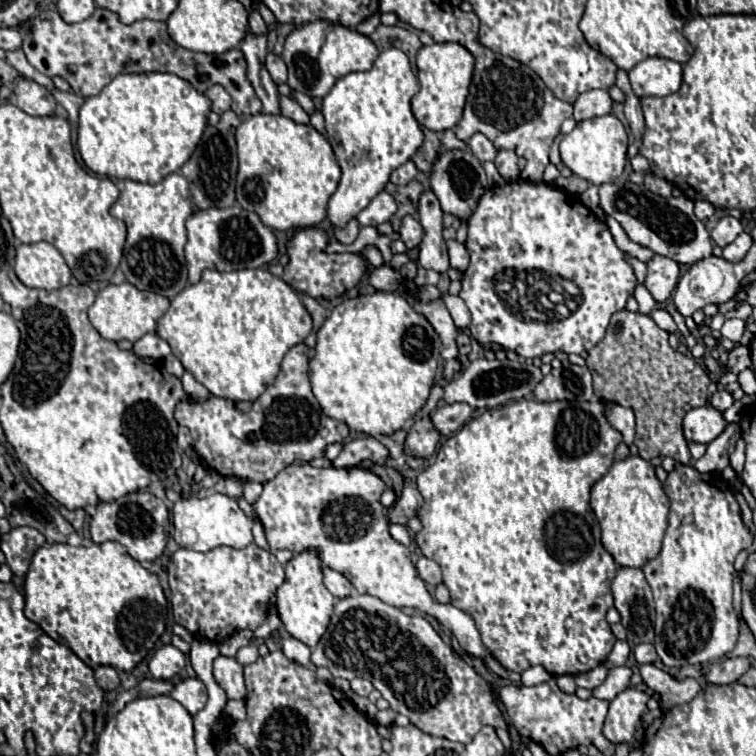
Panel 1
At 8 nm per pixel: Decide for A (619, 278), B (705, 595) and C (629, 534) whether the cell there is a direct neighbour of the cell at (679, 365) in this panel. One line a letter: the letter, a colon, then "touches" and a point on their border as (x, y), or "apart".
A: touches (606, 328)
B: touches (683, 463)
C: touches (644, 459)

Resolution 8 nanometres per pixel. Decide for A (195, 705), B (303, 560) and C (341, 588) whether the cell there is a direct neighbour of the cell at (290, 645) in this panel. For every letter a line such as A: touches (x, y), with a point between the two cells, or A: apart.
A: apart
B: touches (299, 640)
C: apart

